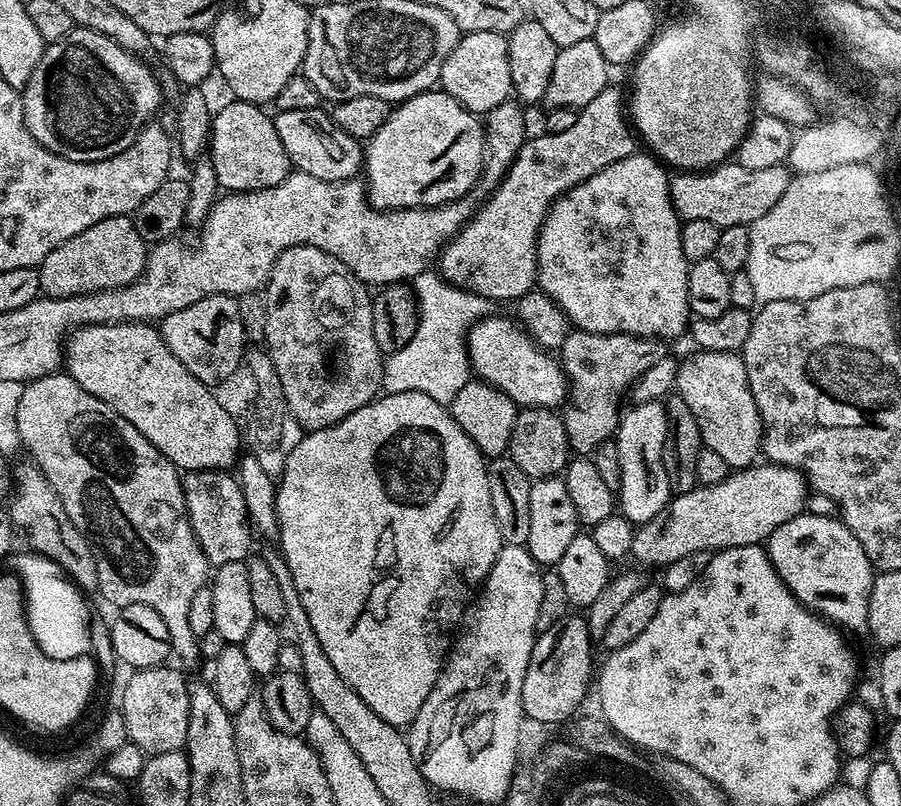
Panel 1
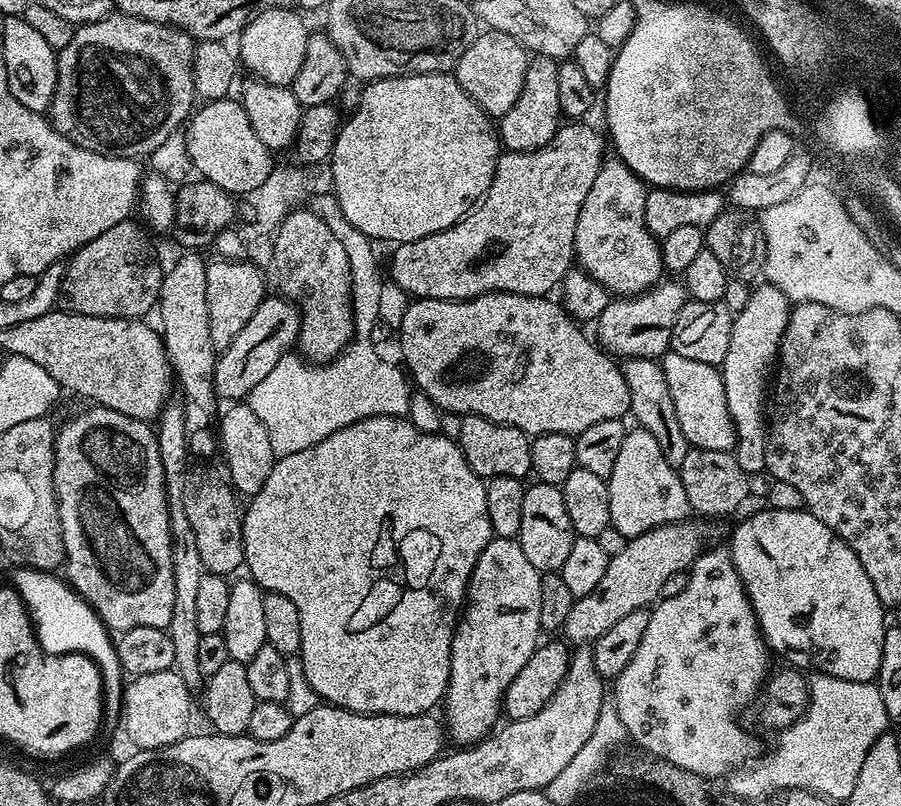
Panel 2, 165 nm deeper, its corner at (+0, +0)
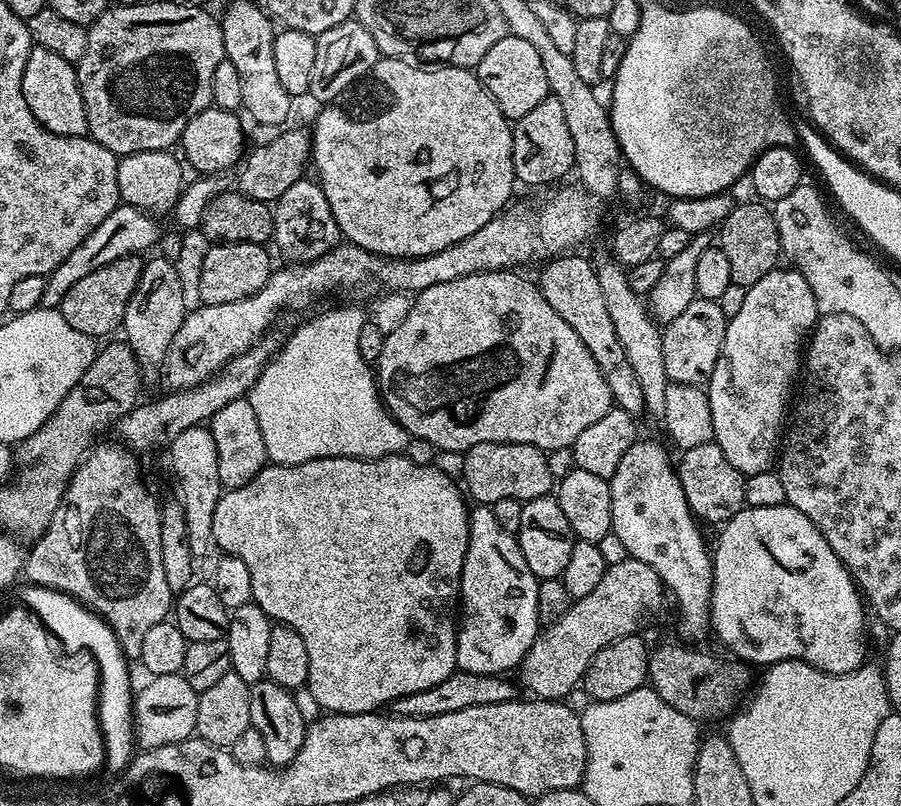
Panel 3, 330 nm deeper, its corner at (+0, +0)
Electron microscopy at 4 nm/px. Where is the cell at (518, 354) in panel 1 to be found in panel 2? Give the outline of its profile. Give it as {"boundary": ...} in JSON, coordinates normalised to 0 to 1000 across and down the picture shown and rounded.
{"boundary":[[[545,362],[544,365],[528,367],[524,372],[458,371],[454,376],[451,390],[446,390],[442,416],[444,416],[444,437],[448,440],[446,452],[455,468],[456,475],[469,490],[474,491],[488,510],[504,511],[512,519],[534,516],[544,524],[570,529],[584,537],[588,543],[602,538],[615,538],[616,536],[638,542],[640,536],[650,533],[650,529],[659,529],[659,524],[693,521],[698,515],[701,505],[701,490],[695,476],[691,455],[671,433],[658,426],[655,417],[655,423],[653,423],[651,414],[644,407],[647,406],[636,397],[616,371],[608,367],[580,367],[579,365],[566,365],[565,362]]]}

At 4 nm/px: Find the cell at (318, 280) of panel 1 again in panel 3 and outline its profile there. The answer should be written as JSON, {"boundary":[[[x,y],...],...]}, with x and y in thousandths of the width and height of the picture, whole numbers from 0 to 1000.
{"boundary":[[[334,221],[331,226],[326,226],[326,231],[322,231],[322,236],[317,236],[317,241],[313,241],[304,251],[304,303],[311,306],[311,313],[316,318],[320,325],[341,325],[357,320],[367,308],[378,301],[380,294],[377,282],[371,270],[371,266],[366,261],[366,251],[362,246],[358,233],[350,222]]]}

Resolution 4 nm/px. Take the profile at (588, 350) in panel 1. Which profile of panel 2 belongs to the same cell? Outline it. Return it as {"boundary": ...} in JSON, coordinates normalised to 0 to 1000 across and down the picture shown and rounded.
{"boundary":[[[734,346],[727,357],[700,370],[676,371],[673,385],[659,398],[665,431],[684,444],[721,444],[727,447],[746,431],[748,400],[761,375],[758,351]]]}

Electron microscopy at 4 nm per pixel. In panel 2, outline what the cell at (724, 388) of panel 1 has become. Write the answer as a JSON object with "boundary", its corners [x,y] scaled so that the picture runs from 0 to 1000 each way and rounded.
{"boundary":[[[745,434],[731,443],[731,448],[739,464],[739,475],[744,479],[744,494],[748,494],[752,525],[757,527],[757,538],[761,538],[765,552],[779,558],[812,561],[817,553],[817,535],[810,516],[810,504],[806,501],[800,458],[794,452],[757,444],[757,439]]]}

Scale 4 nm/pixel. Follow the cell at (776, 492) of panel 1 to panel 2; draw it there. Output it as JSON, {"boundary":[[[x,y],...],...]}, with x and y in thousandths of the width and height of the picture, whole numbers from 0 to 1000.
{"boundary":[[[765,643],[705,661],[688,686],[676,690],[673,712],[668,712],[664,727],[659,727],[655,737],[640,743],[639,751],[633,757],[633,767],[628,767],[626,773],[625,793],[639,801],[656,800],[658,794],[673,787],[673,782],[677,782],[677,777],[681,777],[681,772],[687,772],[695,762],[727,751],[734,743],[733,733],[739,717],[754,710],[762,711],[768,699],[782,684],[781,664],[786,655],[781,650],[785,649]]]}

